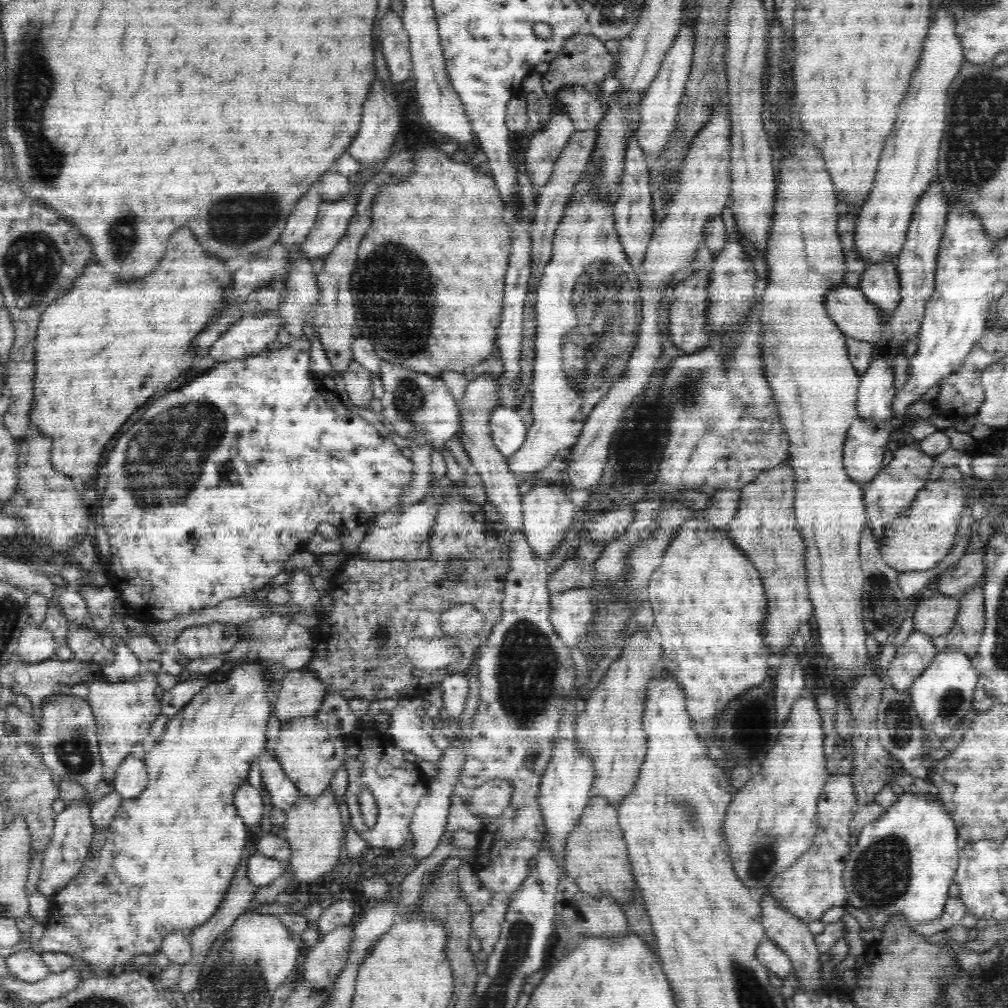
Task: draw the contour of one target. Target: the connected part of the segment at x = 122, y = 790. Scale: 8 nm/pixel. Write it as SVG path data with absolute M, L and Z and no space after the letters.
M131 755L122 762L112 784L123 800L129 800L140 796L148 784L148 778L144 760L137 760Z

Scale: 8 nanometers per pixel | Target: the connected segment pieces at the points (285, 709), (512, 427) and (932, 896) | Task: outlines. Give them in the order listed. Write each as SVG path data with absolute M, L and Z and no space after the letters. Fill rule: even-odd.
M309 669L290 670L276 691L273 715L282 725L292 717L316 717L326 694L324 681Z
M502 405L496 408L488 420L494 446L505 456L510 457L522 446L527 429L517 408Z
M903 793L898 797L897 801L894 802L893 805L886 808L882 816L872 823L868 823L864 826L864 829L861 830L861 834L858 836L856 846L851 849L846 862L846 868L842 876L847 893L846 904L851 904L852 906L858 908L858 910L870 914L871 918L874 919L883 919L890 915L902 915L903 918L908 918L908 920L916 923L930 923L933 920L937 920L942 912L944 912L946 901L949 898L948 892L950 885L953 883L953 876L956 874L956 868L960 858L959 850L961 845L962 842L958 837L954 820L951 819L946 810L943 810L941 800L934 801L931 796L927 796L926 794Z

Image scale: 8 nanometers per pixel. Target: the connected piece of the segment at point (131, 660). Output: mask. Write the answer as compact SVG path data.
M119 642L114 649L112 664L102 670L102 674L109 683L124 683L134 679L143 670L143 663L126 645Z

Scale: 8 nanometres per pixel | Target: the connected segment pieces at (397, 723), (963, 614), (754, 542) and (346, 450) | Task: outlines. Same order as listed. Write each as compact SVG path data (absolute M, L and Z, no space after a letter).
M422 697L400 698L397 707L391 711L387 734L402 751L414 753L420 761L430 762L436 767L443 757L443 750L431 739L429 722L416 714L422 701Z
M983 587L963 593L958 598L959 609L952 628L944 634L934 636L937 652L962 651L971 658L978 654L982 632L985 627L985 604Z
M782 464L782 466L772 465L771 468L762 469L751 481L748 481L746 485L743 485L740 489L741 491L741 499L739 502L738 512L736 512L735 517L730 521L730 540L734 543L734 546L738 547L739 551L741 551L747 559L750 559L750 562L754 565L754 568L759 572L761 576L761 581L763 582L763 587L765 588L766 598L768 600L768 622L766 622L766 643L768 643L768 647L770 647L770 651L773 654L780 654L780 652L784 652L784 650L788 650L788 646L792 646L792 644L799 645L800 638L797 635L798 630L800 630L800 626L802 624L806 624L808 620L810 620L810 616L813 613L813 604L810 602L808 598L808 589L807 589L807 574L806 569L803 567L805 565L804 557L804 541L802 537L799 535L797 529L797 522L795 517L795 478L794 478L794 470L792 470L791 466L786 466L786 464Z
M305 337L298 338L298 341L294 340L281 350L271 352L267 349L262 354L226 361L225 363L217 363L206 373L196 377L183 387L168 392L166 396L158 398L154 404L150 404L150 408L142 414L142 418L140 418L130 430L126 430L126 432L116 440L114 448L112 448L110 454L108 454L108 456L110 456L108 462L106 462L108 484L106 484L106 490L104 490L104 494L102 494L102 522L104 530L110 539L110 560L103 561L107 562L108 583L119 592L119 598L122 598L127 615L133 615L134 618L140 622L162 622L162 620L172 620L172 618L180 616L180 614L190 614L190 612L200 610L200 608L212 608L212 606L216 606L216 604L222 600L251 594L254 591L267 590L267 585L272 578L280 574L280 572L283 572L284 564L290 560L290 556L297 551L306 549L318 524L328 522L328 524L336 526L339 533L341 533L344 529L348 530L348 528L360 526L360 524L369 526L373 522L373 518L378 516L378 514L384 514L386 510L396 510L396 508L398 508L402 496L408 492L410 482L412 482L412 478L414 478L414 464L412 460L400 451L401 442L397 439L391 439L390 437L382 437L374 425L364 420L364 418L361 418L359 414L356 414L353 410L347 410L344 404L336 397L336 394L322 385L322 381L320 381L312 371L312 368L310 368L310 364L312 364L312 360L310 360L310 346L310 342Z

